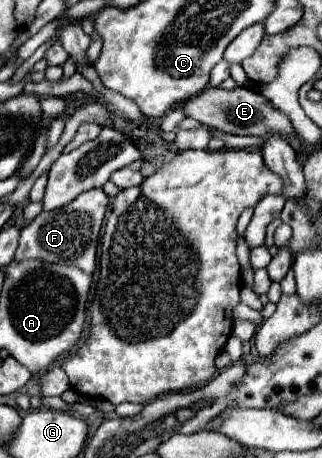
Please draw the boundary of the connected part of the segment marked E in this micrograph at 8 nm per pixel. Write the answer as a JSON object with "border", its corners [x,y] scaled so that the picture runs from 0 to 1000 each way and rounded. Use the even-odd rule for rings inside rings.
{"border":[[[686,190],[637,194],[624,207],[575,221],[562,234],[581,247],[581,255],[599,255],[630,273],[649,273],[661,282],[680,282],[717,295],[823,295],[835,286],[854,286],[866,295],[898,295],[916,286],[879,247],[866,247],[798,199],[767,190],[730,190],[724,199],[693,199]]]}

